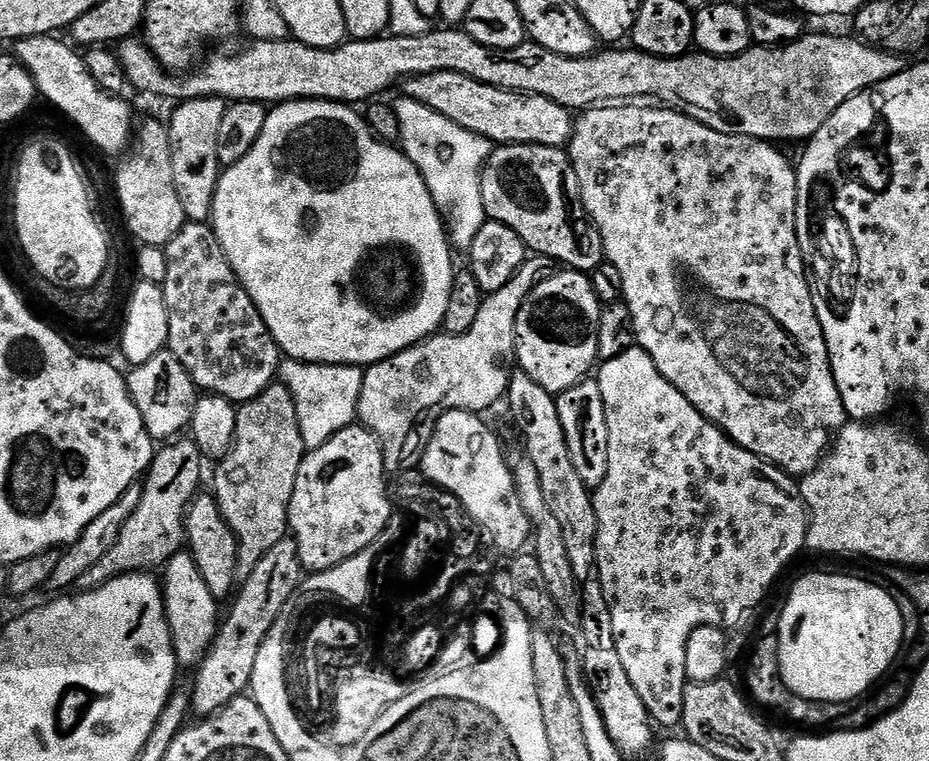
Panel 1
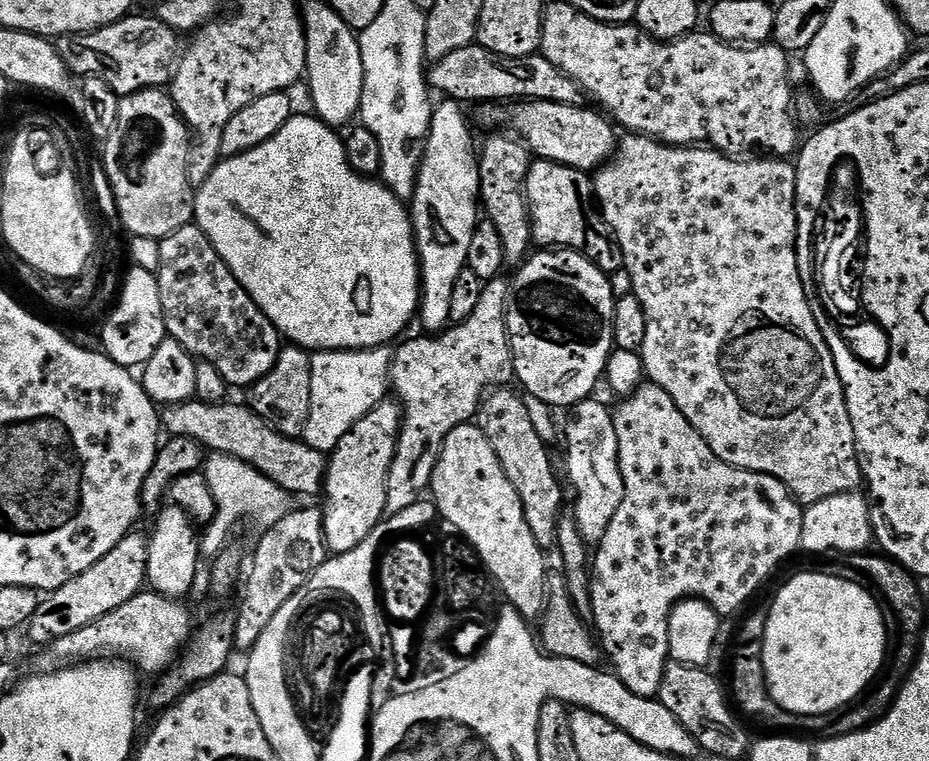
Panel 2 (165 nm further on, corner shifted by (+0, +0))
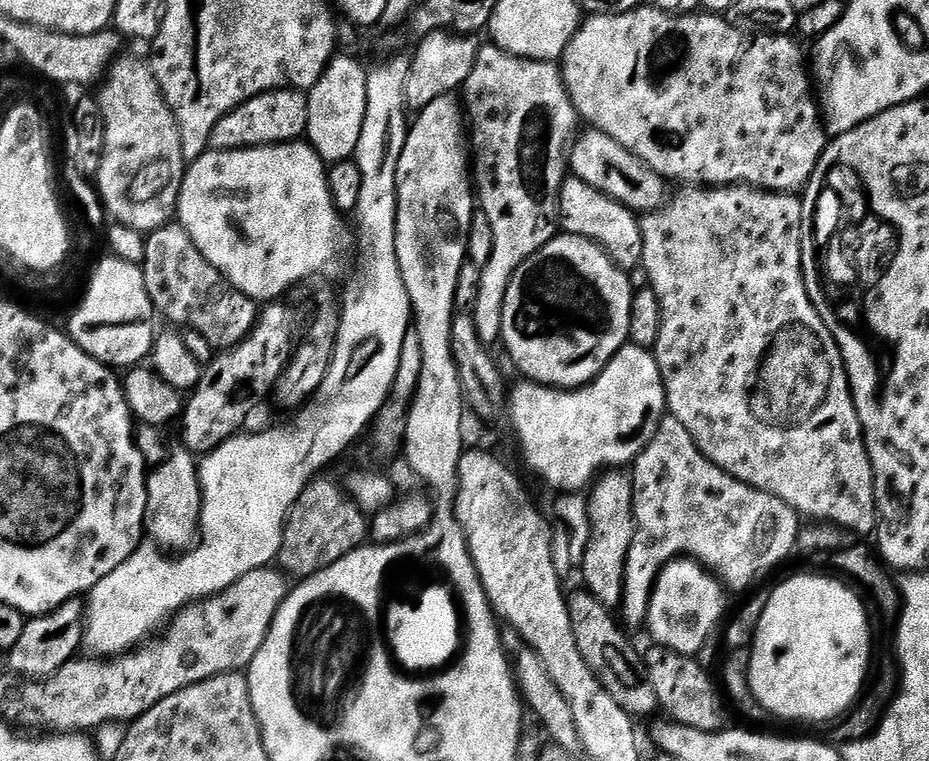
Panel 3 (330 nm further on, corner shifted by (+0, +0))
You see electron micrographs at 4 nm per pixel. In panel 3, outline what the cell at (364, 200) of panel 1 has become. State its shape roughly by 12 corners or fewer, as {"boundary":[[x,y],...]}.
{"boundary":[[311,144],[211,150],[178,223],[251,300],[348,248]]}

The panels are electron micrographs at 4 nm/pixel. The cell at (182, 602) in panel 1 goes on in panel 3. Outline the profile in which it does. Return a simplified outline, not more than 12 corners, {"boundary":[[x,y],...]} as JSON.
{"boundary":[[183,446],[147,473],[146,532],[183,554],[200,535],[198,460]]}

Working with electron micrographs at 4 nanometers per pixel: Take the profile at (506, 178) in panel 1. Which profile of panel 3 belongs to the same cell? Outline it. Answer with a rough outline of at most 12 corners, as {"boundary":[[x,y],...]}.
{"boundary":[[575,178],[558,224],[599,244],[623,272],[642,264],[637,213]]}

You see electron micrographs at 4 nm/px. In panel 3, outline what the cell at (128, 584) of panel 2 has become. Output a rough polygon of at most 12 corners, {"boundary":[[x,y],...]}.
{"boundary":[[68,600],[29,619],[8,664],[28,682],[62,670],[84,644],[86,608]]}

